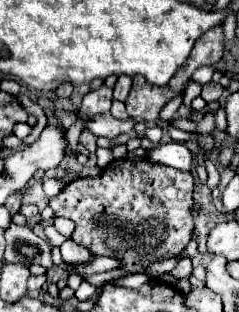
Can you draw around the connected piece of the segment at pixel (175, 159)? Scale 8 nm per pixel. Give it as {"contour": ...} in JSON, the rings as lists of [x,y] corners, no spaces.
{"contour":[[[180,142],[156,146],[154,150],[148,152],[148,158],[152,162],[162,162],[172,168],[184,168],[184,172],[190,172],[192,164],[194,164],[194,154],[188,150],[188,146],[184,146]]]}

